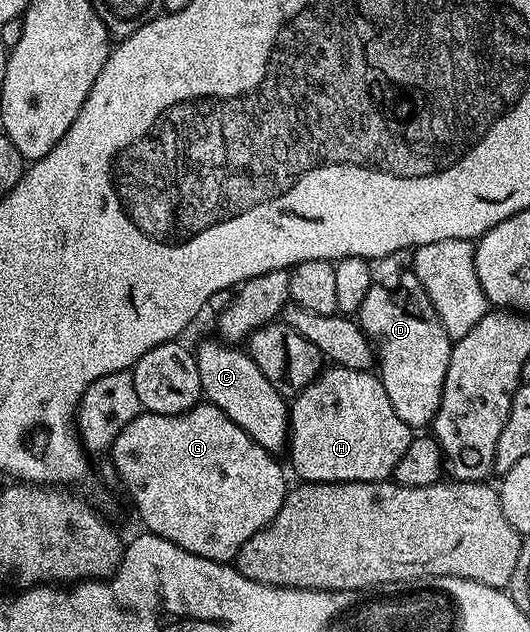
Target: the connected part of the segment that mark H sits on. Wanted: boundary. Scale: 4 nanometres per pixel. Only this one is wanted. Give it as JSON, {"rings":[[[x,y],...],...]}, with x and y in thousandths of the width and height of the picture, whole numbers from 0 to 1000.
{"rings":[[[623,578],[619,582],[608,584],[606,590],[598,593],[598,600],[587,608],[579,608],[579,614],[572,614],[572,620],[558,623],[545,642],[542,720],[545,718],[547,728],[553,729],[553,744],[562,750],[568,763],[723,763],[740,758],[742,742],[753,734],[760,715],[768,715],[768,703],[775,703],[781,691],[781,682],[774,680],[768,671],[760,671],[760,665],[753,665],[753,658],[745,658],[745,646],[738,646],[738,633],[730,633],[730,620],[723,614],[717,597],[694,585],[664,585]]]}

